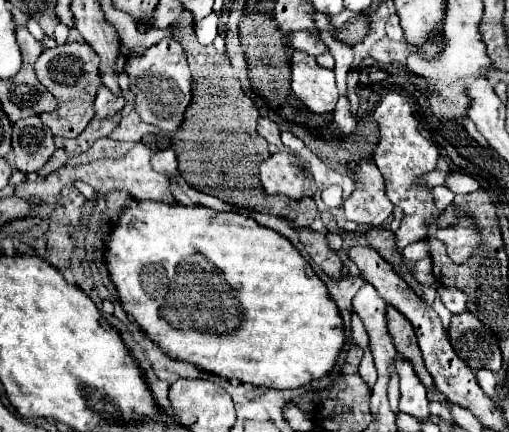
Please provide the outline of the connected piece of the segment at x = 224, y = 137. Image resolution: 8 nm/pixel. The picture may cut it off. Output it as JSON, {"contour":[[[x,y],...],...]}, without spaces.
{"contour":[[[177,37],[177,41],[185,49],[189,69],[191,69],[191,85],[193,85],[191,103],[185,111],[185,119],[183,119],[181,127],[173,133],[173,151],[177,155],[179,173],[183,175],[183,179],[191,187],[195,187],[203,193],[215,195],[215,197],[219,197],[231,205],[245,207],[249,211],[281,215],[281,217],[287,217],[289,221],[297,223],[299,227],[309,227],[309,223],[317,215],[317,207],[315,207],[315,201],[311,197],[305,197],[299,201],[295,201],[291,197],[283,197],[283,195],[269,197],[269,193],[265,193],[265,189],[261,187],[259,165],[261,165],[261,161],[265,161],[265,157],[269,157],[267,141],[261,141],[255,133],[255,127],[257,127],[257,121],[261,115],[259,115],[259,109],[253,103],[253,99],[249,95],[245,95],[245,91],[241,89],[241,83],[233,77],[229,59],[221,53],[213,53],[211,47],[203,47],[197,41],[197,37]]]}

